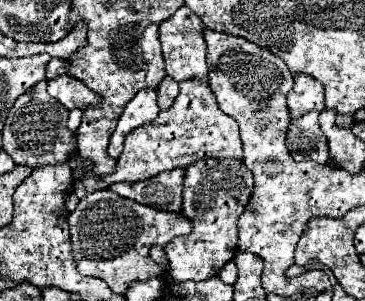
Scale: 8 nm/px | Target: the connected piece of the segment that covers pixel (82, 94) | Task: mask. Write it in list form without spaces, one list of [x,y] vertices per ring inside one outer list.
[[[64,74],[62,78],[50,80],[48,94],[58,98],[58,102],[62,102],[68,110],[74,110],[74,108],[84,110],[86,106],[94,106],[94,102],[98,102],[98,96],[84,82],[78,82],[68,74]]]

